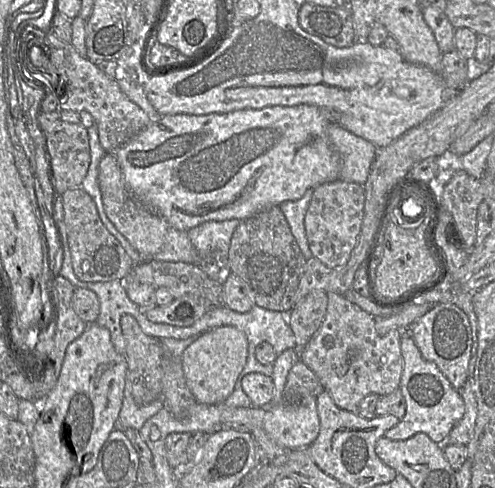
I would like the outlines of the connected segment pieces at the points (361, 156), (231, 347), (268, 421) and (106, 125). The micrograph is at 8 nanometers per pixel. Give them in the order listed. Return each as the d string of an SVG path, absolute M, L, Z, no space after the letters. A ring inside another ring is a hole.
M337 123L327 128L328 138L341 159L339 179L363 185L369 175L377 148Z
M233 326L211 329L190 344L182 354L187 386L199 403L213 405L223 402L233 392L248 356L246 335Z
M316 397L305 398L298 406L280 403L267 408L262 427L277 444L289 449L303 449L317 438L320 421Z
M52 26L45 34L52 46L63 52L62 65L55 66L58 75L53 74L57 79L60 76L56 88L59 109L89 112L97 126L100 143L107 153L125 146L152 122L148 114L121 91L115 78L107 76L87 57L82 57L71 43L60 40Z

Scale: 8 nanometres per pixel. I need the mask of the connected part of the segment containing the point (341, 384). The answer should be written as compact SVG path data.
M329 292L327 296L324 320L306 346L298 352L298 359L316 374L338 408L356 412L366 396L385 396L399 389L403 370L400 349L402 331L391 330L379 335L372 315L344 295Z

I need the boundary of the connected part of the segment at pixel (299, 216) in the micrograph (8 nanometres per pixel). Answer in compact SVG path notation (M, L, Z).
M308 189L299 200L285 201L278 206L286 217L291 232L306 260L314 257L309 248L304 225L305 215L313 196L313 190Z

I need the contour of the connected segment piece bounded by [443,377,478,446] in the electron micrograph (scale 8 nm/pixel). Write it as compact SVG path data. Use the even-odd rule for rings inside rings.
M473 377L466 379L459 393L464 402L465 412L461 420L453 427L443 445L466 446L474 435L478 411L477 401L473 393Z

